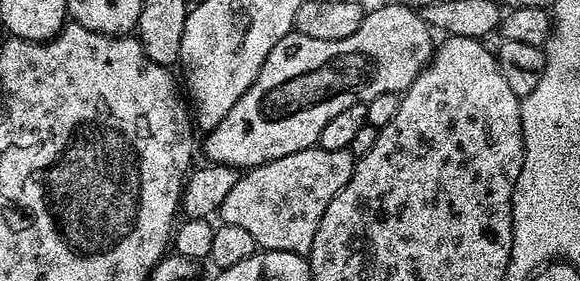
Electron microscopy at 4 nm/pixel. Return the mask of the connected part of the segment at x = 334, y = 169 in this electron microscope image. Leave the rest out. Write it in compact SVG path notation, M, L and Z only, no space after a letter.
M311 148L292 152L292 156L280 156L280 160L272 160L264 166L247 169L239 177L232 192L224 196L224 204L219 208L217 217L222 222L236 224L236 228L244 228L244 232L251 234L255 247L262 250L309 255L312 240L316 240L316 228L320 228L320 220L328 204L332 204L332 200L342 191L344 184L348 184L355 161L355 155L349 150Z

